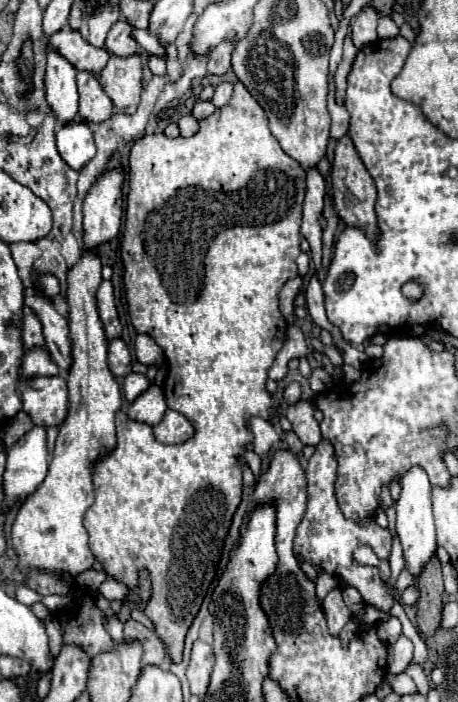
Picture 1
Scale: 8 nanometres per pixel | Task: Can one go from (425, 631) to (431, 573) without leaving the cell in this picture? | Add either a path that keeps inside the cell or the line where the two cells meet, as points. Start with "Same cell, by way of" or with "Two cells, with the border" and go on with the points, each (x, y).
Same cell, by way of (429, 616)

